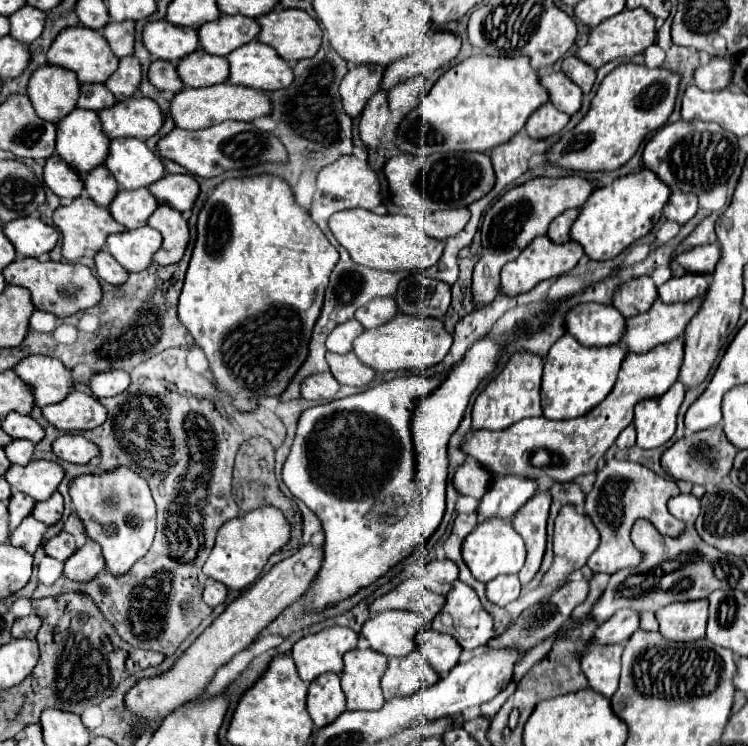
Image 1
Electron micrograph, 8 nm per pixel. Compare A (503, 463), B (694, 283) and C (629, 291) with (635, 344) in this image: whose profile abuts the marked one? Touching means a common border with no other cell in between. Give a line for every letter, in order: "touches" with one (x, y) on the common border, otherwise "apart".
A: touches (652, 348)
B: touches (678, 302)
C: touches (644, 312)

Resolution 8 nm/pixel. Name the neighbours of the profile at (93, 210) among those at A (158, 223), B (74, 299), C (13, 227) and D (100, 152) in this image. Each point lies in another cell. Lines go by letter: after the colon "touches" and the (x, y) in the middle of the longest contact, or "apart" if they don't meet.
A: apart
B: touches (71, 261)
C: touches (57, 230)
D: apart

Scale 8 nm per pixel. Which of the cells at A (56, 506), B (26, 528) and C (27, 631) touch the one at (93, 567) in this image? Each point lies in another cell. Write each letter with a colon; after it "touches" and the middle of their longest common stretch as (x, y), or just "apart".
A: apart
B: apart
C: apart

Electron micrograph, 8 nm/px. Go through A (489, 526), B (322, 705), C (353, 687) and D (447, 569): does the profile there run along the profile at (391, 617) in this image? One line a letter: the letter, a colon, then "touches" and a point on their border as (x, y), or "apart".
A: apart
B: apart
C: touches (380, 652)
D: apart

